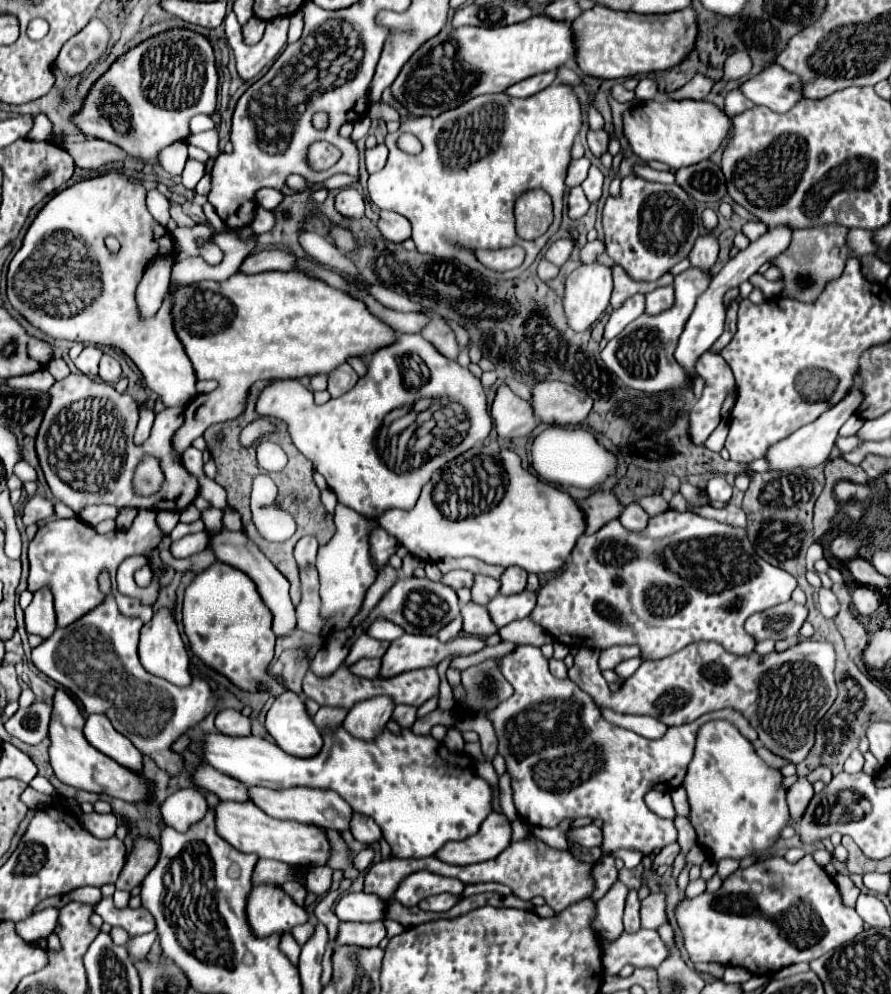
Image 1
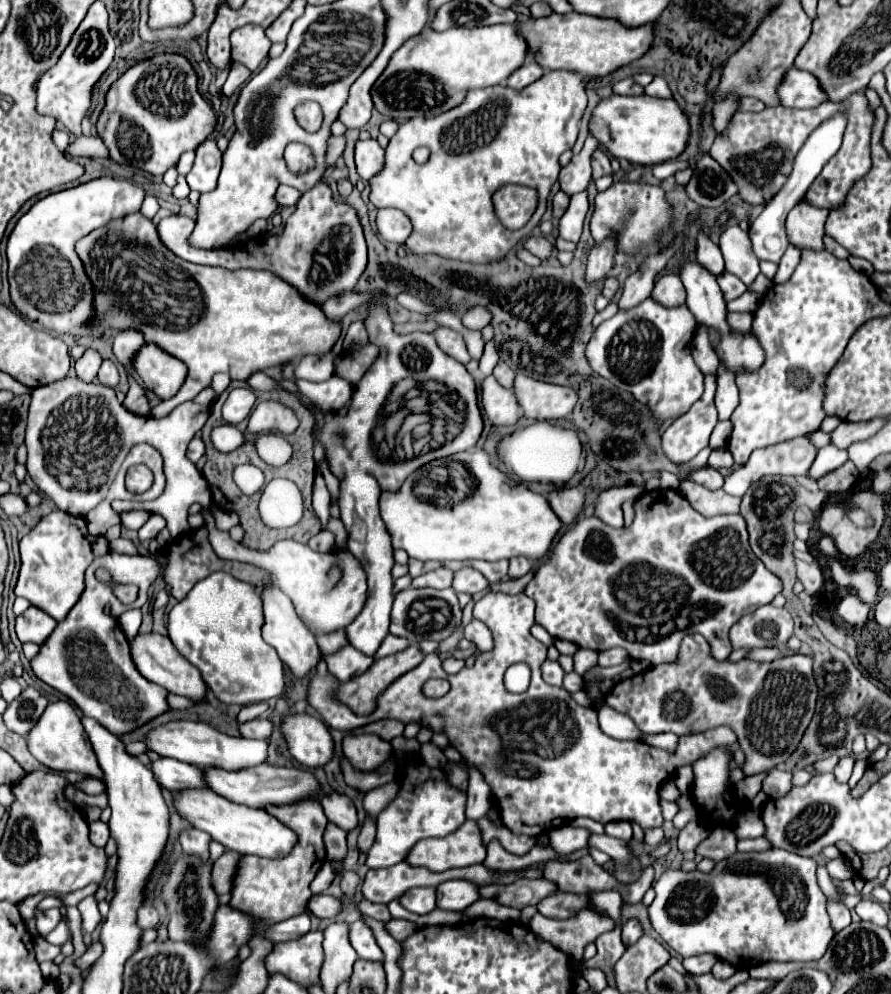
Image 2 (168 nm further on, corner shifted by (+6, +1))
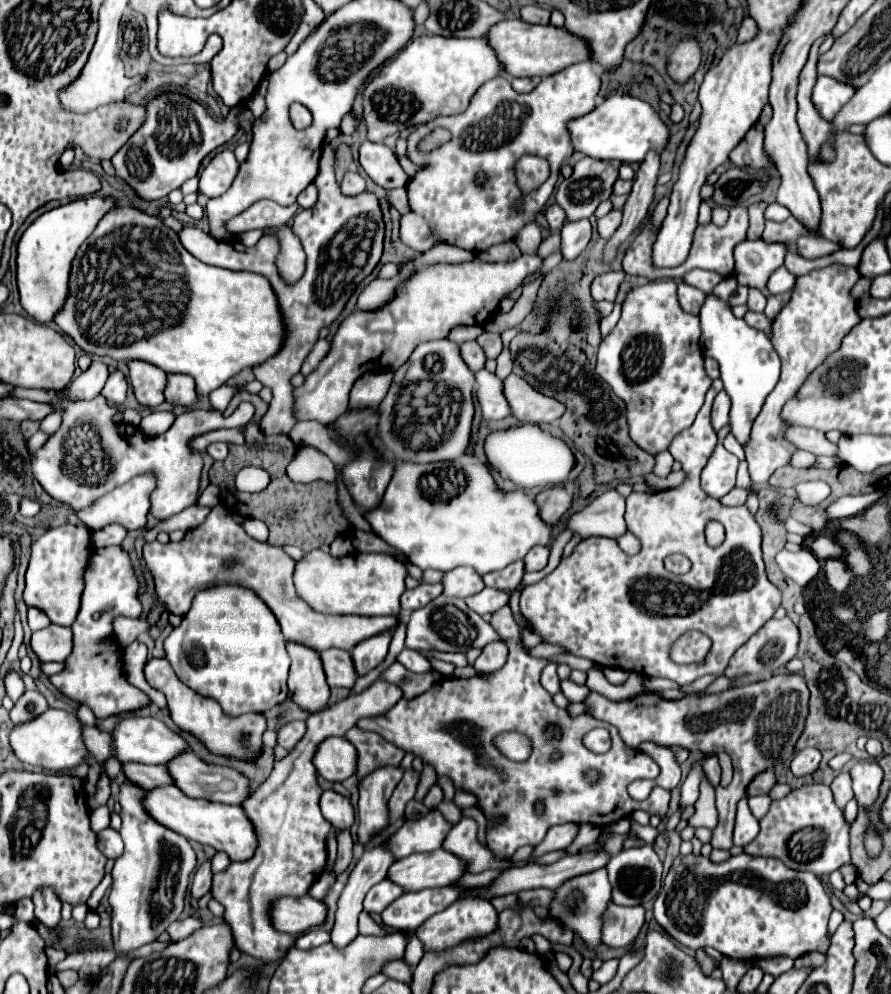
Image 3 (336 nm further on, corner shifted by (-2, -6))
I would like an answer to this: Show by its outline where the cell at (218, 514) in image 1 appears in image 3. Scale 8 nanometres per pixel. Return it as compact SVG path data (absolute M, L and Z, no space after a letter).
M247 518L245 524L243 524L243 530L245 530L251 538L255 538L255 540L261 540L261 542L267 540L267 526L265 526L261 520Z

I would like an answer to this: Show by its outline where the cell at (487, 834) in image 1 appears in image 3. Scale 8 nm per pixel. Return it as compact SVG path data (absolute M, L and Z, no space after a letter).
M439 848L427 854L411 854L403 860L395 860L387 870L387 880L401 884L405 892L419 892L423 888L447 886L463 874L463 860Z

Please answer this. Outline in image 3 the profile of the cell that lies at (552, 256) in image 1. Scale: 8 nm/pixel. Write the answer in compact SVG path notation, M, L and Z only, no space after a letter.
M531 222L531 224L523 226L523 230L519 230L519 236L515 236L515 244L521 248L521 252L535 254L541 238L543 238L541 228L535 222Z

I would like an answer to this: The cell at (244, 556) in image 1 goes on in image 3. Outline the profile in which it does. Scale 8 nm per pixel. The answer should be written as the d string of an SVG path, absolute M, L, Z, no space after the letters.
M287 644L291 658L289 698L307 714L315 714L329 706L329 686L325 680L321 658L303 644Z

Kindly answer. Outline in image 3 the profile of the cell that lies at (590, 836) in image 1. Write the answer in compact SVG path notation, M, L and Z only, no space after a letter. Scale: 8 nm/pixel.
M628 817L631 828L630 831L638 835L645 841L643 848L629 848L621 850L617 856L613 856L607 864L609 872L609 882L613 886L613 902L621 906L647 906L655 900L655 896L661 890L661 874L663 874L663 864L659 856L653 850L653 843L658 832L650 825L641 826Z

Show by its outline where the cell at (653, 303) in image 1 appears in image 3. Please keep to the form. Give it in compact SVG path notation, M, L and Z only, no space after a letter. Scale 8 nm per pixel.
M679 282L677 294L679 294L679 304L685 312L699 314L699 308L703 306L703 300L705 300L705 292L701 292L701 290L685 284L685 282Z

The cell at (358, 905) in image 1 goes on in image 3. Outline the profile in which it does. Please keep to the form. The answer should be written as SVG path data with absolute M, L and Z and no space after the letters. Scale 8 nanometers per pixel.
M287 896L271 904L271 922L279 932L299 934L305 932L307 928L319 926L325 920L325 912L325 904L311 896Z

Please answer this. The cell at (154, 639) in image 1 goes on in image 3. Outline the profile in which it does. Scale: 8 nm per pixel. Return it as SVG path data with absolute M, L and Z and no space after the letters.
M151 658L145 666L145 676L153 688L165 694L173 724L181 732L195 736L211 754L229 756L229 758L245 760L245 762L255 762L261 756L263 732L267 730L267 722L263 714L249 712L249 714L243 714L243 718L229 718L227 714L223 714L223 710L219 708L215 700L207 700L199 696L197 692L193 692L191 688L187 688L185 684L181 684L165 658Z

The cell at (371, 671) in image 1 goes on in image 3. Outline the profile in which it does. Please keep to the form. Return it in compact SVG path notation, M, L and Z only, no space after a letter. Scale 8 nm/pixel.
M331 648L331 650L319 652L319 656L323 660L323 670L325 670L325 676L327 676L327 684L331 688L335 688L335 686L353 688L353 684L357 680L357 672L351 664L351 654L347 650Z

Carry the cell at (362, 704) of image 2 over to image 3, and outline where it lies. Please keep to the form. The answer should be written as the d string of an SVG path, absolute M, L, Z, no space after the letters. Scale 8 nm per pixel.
M375 680L361 694L347 696L323 712L311 714L307 718L307 734L303 740L295 746L295 750L289 752L287 758L275 762L271 776L241 806L243 812L247 812L255 834L261 836L255 856L247 862L233 862L225 872L215 874L211 886L213 898L225 908L223 918L231 926L235 946L241 952L263 962L283 958L293 942L293 936L277 932L271 926L271 902L279 896L307 894L309 886L323 872L321 868L325 868L325 838L331 830L331 824L327 824L319 810L319 798L323 790L317 784L317 768L313 766L313 756L319 744L331 736L343 736L361 718L385 714L401 698L403 692L399 686L385 680Z

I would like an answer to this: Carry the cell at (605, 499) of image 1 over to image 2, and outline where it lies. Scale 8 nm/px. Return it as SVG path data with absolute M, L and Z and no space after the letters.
M563 487L551 491L547 499L563 525L573 525L583 515L585 491L581 487Z

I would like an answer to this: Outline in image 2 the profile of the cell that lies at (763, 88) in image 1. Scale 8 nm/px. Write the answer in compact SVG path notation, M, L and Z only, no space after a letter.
M795 67L787 69L783 81L777 85L777 97L783 107L817 107L819 103L827 101L827 95L821 91L817 79Z

